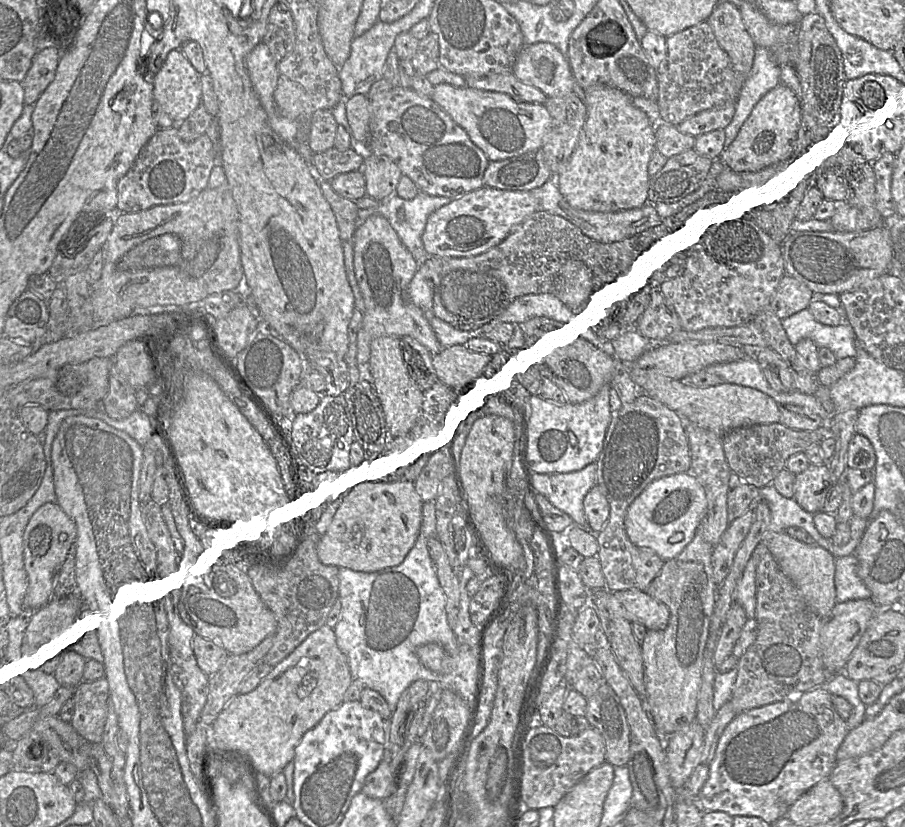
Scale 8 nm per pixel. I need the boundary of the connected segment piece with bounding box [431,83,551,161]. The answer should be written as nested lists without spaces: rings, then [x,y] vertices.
[[[441,83],[433,87],[431,99],[467,132],[489,161],[505,160],[541,149],[551,125],[550,114],[543,104],[518,102],[500,92]]]

